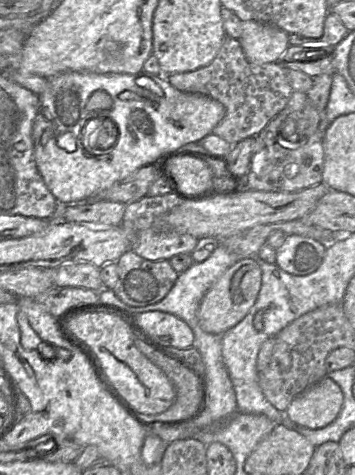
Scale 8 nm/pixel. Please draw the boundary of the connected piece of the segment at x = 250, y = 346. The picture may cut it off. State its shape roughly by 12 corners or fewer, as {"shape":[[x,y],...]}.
{"shape":[[254,309],[222,334],[237,412],[287,419],[259,385],[257,356],[270,336],[252,328]]}

